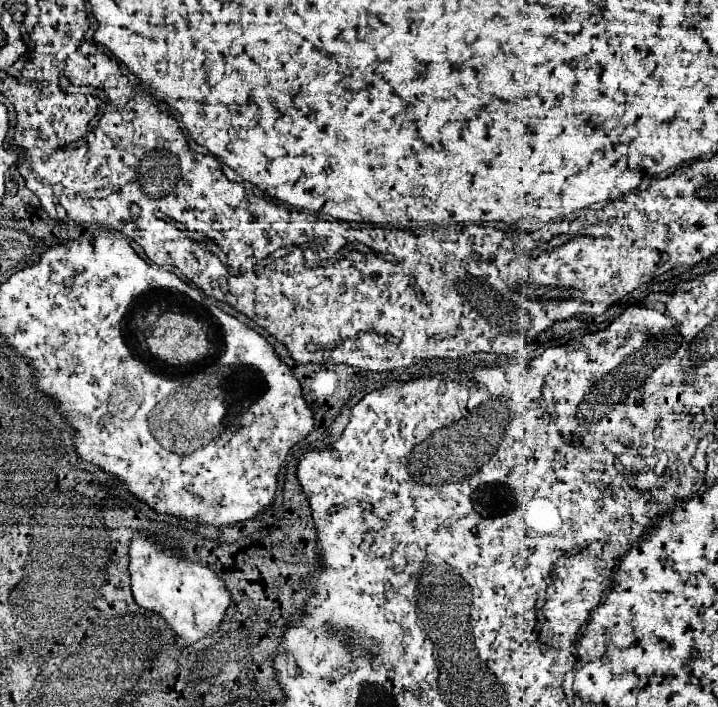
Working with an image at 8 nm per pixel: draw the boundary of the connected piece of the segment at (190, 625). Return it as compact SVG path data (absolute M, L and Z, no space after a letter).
M146 534L132 538L130 576L136 604L166 620L168 628L176 634L176 646L192 646L200 638L214 634L230 606L230 594L216 572L198 562L180 560L180 556L174 556L174 550L164 550L160 540L148 538Z

